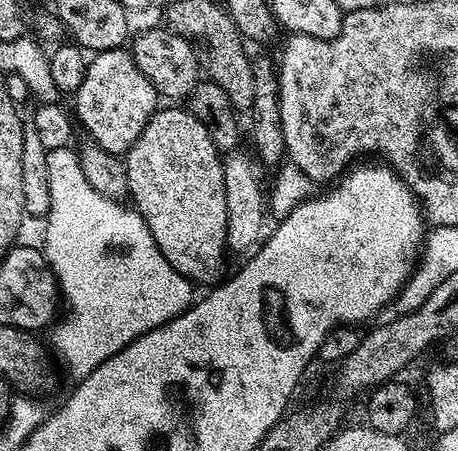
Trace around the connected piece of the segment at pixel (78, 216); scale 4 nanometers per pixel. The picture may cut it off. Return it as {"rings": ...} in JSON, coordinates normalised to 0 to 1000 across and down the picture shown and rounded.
{"rings":[[[129,224],[81,233],[66,275],[105,335],[100,364],[109,364],[109,461],[94,494],[92,552],[122,605],[144,687],[148,678],[148,698],[111,725],[114,767],[148,809],[151,834],[172,843],[295,749],[400,696],[421,676],[424,634],[354,568],[295,461],[271,459],[251,437],[223,435],[188,399],[172,339],[140,324],[157,306],[162,262],[131,233]]]}

